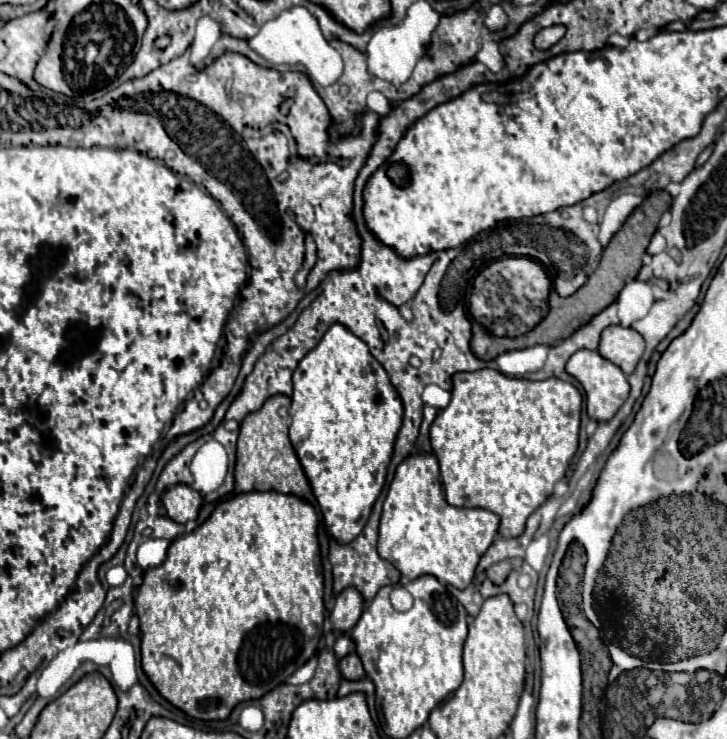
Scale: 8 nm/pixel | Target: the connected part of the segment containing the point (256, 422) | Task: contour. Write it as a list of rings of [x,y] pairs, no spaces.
[[[277,394],[271,396],[259,410],[245,416],[239,430],[237,442],[237,464],[235,464],[235,492],[251,492],[251,490],[275,490],[283,494],[295,494],[311,504],[317,504],[309,480],[303,472],[303,466],[291,446],[289,440],[289,408],[291,398]]]

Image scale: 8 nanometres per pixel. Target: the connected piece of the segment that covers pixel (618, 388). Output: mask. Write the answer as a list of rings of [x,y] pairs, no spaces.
[[[577,350],[565,366],[567,374],[571,374],[573,378],[577,378],[587,394],[587,414],[591,418],[595,418],[597,422],[603,420],[611,420],[615,416],[615,412],[621,408],[621,404],[627,400],[629,396],[629,382],[627,376],[623,374],[623,370],[613,364],[611,360],[603,358],[599,352],[593,350]]]

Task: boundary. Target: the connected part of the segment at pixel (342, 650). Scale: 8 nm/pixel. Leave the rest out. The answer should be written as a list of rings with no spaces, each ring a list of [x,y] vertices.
[[[345,632],[345,634],[341,634],[339,638],[337,638],[337,642],[335,642],[335,654],[337,654],[337,658],[343,658],[343,656],[347,656],[349,652],[353,652],[355,650],[355,642],[353,642],[353,638]]]

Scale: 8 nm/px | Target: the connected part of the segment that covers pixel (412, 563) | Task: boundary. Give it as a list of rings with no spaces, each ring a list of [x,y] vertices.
[[[413,452],[395,470],[389,486],[377,552],[389,560],[407,580],[431,574],[455,588],[465,588],[475,574],[479,556],[497,534],[499,518],[483,508],[457,508],[447,504],[439,482],[439,460],[435,454]]]

